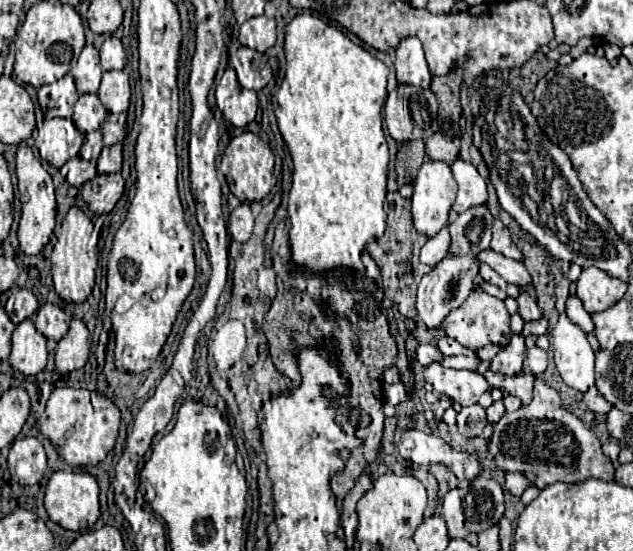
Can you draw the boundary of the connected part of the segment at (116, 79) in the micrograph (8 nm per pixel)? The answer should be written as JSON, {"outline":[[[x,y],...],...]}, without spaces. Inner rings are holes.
{"outline":[[[110,70],[104,72],[102,84],[98,90],[98,98],[106,106],[108,112],[126,112],[130,104],[130,80],[128,74],[122,70]]]}

